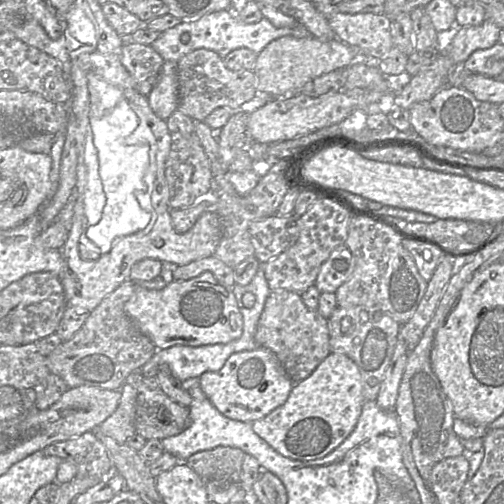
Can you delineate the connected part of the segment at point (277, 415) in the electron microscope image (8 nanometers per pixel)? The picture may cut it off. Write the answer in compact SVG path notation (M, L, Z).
M331 352L308 378L294 384L283 405L252 422L252 428L281 455L302 462L314 461L329 455L348 438L364 402L358 366L348 356Z

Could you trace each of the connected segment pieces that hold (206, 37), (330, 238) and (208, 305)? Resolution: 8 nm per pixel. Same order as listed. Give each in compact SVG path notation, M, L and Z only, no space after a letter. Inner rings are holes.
M221 10L206 14L197 20L182 21L177 26L162 32L150 45L164 61L177 63L183 56L197 49L212 50L224 59L231 51L238 48L248 48L259 54L270 42L282 36L303 38L310 35L307 28L300 23L294 27L276 27L263 17L257 23L246 24L233 12Z
M316 199L307 211L298 218L299 235L294 244L263 265L270 290L283 289L302 295L315 285L322 263L348 236L351 219L349 212L330 199Z
M211 272L189 280L174 280L160 290L136 285L124 310L158 350L176 345L228 343L238 339L243 331L243 318L232 287L224 286Z

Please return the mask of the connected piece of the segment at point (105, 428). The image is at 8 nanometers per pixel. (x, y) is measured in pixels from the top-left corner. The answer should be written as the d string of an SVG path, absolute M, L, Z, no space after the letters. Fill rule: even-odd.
M127 383L121 386L120 391L121 399L117 409L97 429L118 443L126 444L136 434L137 392L133 386Z

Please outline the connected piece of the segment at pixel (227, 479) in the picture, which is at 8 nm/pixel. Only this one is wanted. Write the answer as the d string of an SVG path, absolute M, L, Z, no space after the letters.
M219 446L200 451L190 456L185 463L202 480L213 482L214 486L240 484L242 463L246 453L238 448Z

